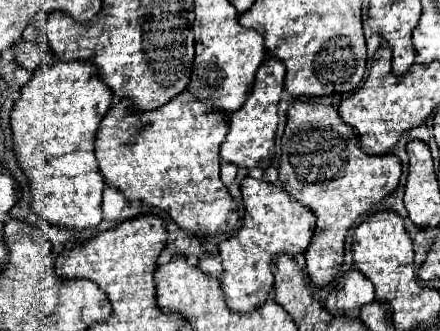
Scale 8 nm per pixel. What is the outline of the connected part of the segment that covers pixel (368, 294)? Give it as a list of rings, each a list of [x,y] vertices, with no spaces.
[[[349,269],[337,283],[337,289],[327,297],[325,307],[331,315],[355,313],[375,299],[375,289],[359,269]]]

